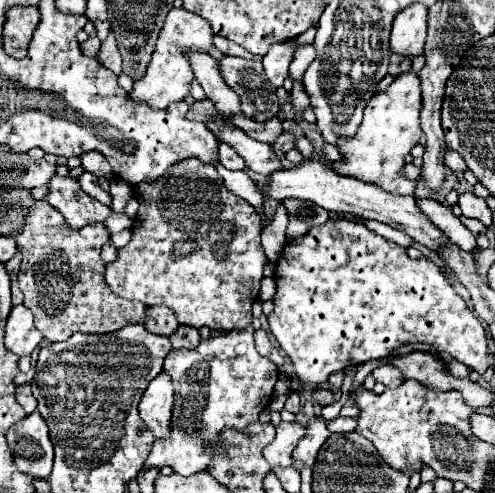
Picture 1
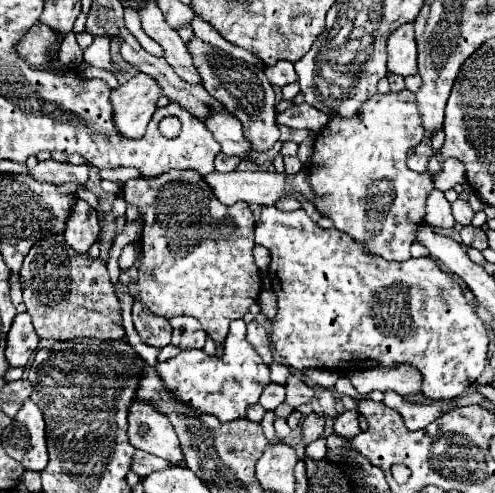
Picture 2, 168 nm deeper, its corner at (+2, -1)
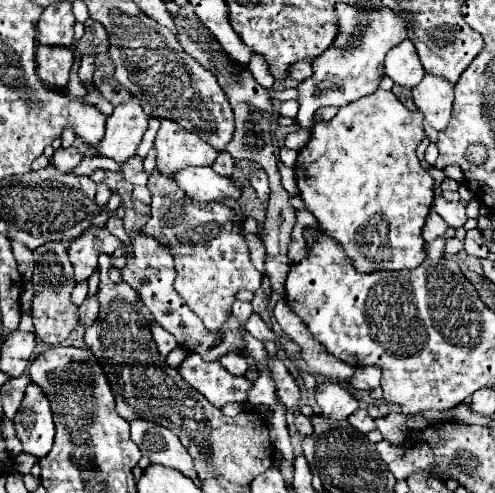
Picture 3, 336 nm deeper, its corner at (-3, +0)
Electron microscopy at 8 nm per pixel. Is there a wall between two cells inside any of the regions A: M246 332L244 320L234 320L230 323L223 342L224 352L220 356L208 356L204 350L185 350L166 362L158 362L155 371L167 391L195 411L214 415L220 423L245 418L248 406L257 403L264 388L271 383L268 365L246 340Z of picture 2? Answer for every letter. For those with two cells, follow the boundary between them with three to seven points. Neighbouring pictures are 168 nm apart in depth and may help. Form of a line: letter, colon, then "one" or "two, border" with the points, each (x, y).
A: one

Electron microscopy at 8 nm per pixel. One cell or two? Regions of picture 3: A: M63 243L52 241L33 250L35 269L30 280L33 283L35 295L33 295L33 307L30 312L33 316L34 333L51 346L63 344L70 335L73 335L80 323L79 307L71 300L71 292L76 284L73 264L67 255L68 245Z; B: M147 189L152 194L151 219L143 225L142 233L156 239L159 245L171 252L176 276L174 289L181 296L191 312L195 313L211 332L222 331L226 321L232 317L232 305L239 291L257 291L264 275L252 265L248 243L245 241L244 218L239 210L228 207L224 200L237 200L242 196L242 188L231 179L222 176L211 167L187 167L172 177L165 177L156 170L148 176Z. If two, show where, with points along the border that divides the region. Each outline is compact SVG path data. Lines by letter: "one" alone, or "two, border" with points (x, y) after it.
A: one
B: two, border (171, 178), (190, 196), (202, 201), (215, 200), (223, 202)

